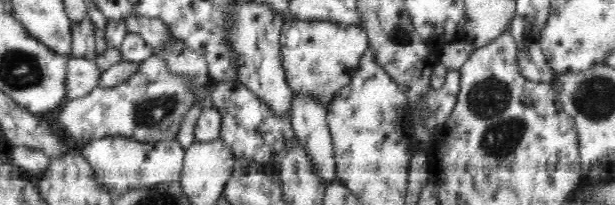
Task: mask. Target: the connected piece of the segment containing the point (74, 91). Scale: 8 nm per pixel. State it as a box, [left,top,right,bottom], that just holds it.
[67,57,101,99]

